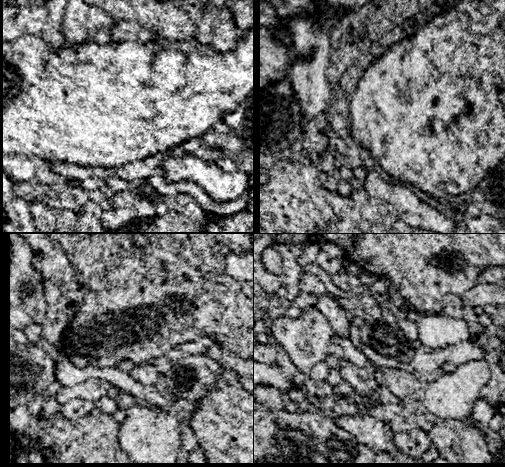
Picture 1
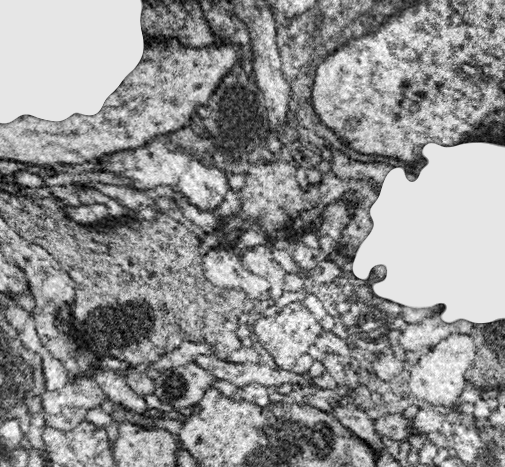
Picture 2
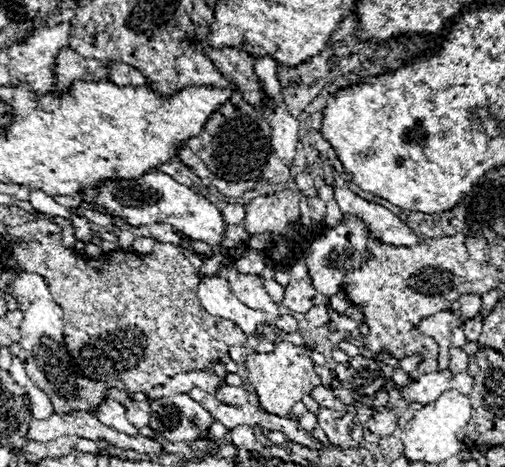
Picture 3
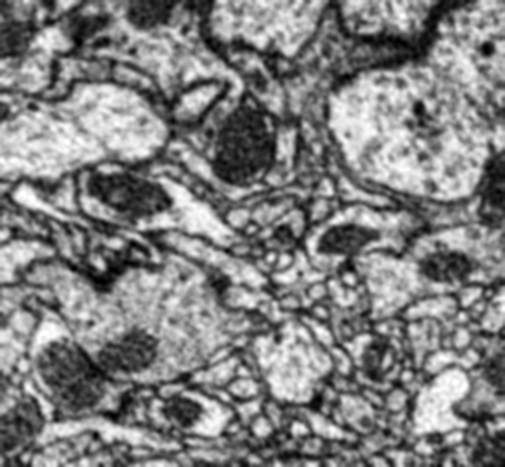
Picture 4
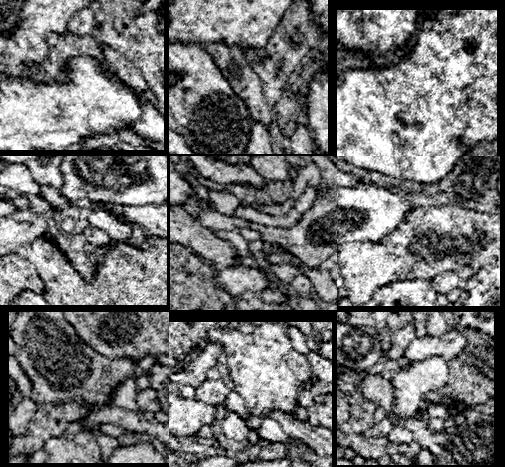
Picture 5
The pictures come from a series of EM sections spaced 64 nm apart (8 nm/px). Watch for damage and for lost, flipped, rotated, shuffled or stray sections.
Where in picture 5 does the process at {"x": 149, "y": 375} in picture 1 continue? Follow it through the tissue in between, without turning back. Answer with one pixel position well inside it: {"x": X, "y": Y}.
{"x": 148, "y": 402}

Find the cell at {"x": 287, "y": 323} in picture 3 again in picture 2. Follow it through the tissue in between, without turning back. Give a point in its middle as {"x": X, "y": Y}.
{"x": 293, "y": 283}

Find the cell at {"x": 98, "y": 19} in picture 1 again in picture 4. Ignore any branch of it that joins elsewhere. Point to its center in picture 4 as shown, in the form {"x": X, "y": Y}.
{"x": 70, "y": 68}

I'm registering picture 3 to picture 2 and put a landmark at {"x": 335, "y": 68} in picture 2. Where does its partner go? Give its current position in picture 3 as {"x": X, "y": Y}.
{"x": 346, "y": 101}

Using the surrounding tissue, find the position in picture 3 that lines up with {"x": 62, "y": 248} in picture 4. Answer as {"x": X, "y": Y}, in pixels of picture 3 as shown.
{"x": 64, "y": 242}

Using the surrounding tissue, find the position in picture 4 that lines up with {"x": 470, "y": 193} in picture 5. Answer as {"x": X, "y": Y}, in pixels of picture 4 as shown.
{"x": 497, "y": 216}

